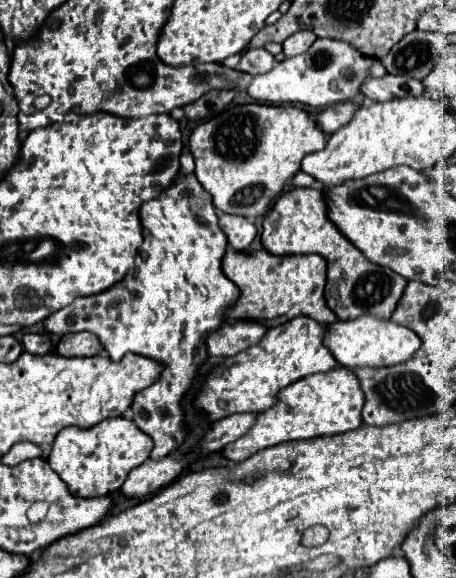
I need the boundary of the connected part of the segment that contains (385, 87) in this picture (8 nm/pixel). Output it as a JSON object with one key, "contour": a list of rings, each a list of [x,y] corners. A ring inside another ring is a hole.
{"contour":[[[383,75],[379,79],[369,77],[361,85],[361,93],[373,101],[391,101],[397,97],[417,97],[423,93],[423,83],[417,79],[409,79],[405,75]]]}

